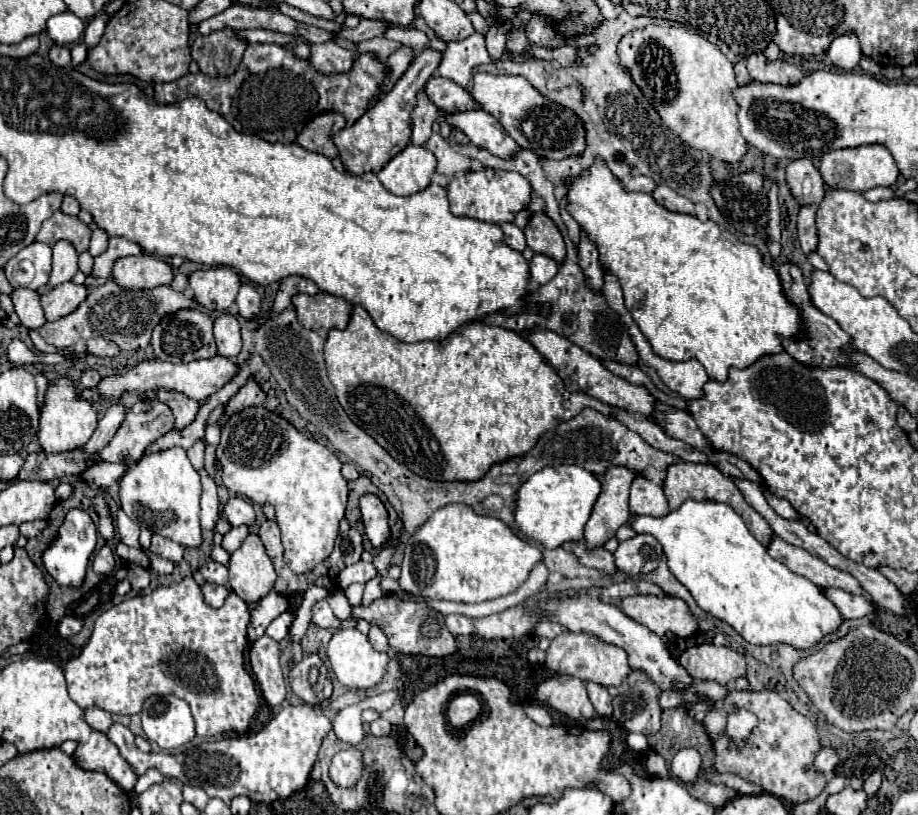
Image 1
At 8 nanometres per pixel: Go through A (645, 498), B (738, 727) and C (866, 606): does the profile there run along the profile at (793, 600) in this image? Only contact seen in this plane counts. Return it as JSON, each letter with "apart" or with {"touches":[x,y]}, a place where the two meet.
{"A":{"touches":[650,515]},"B":"apart","C":{"touches":[833,604]}}

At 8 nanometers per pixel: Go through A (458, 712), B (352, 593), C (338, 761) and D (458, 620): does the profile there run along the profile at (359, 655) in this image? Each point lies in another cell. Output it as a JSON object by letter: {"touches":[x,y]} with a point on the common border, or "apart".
{"A":"apart","B":"apart","C":"apart","D":"apart"}

